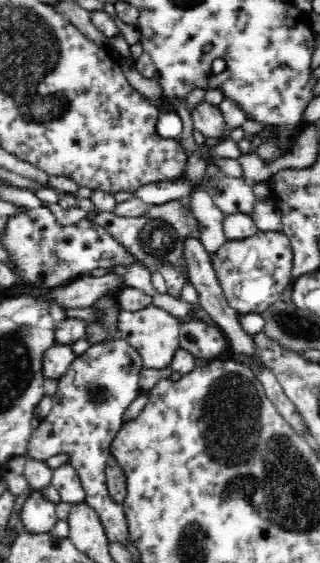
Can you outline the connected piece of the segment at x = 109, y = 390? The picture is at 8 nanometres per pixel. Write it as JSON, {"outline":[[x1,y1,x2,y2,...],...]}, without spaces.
{"outline":[[108,339,94,343,58,378,58,389,52,395,53,407,31,432,26,452,40,461,66,454,67,462,76,469,86,491,85,502,100,515,108,540,129,547,132,542,128,519,122,506,108,496,104,468,111,456,112,441,126,421,124,414,142,391,139,375,142,367,139,352,126,340]]}

